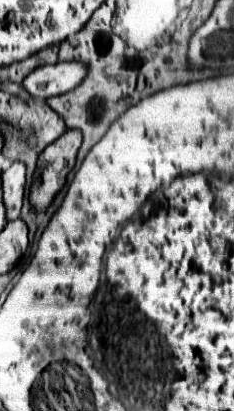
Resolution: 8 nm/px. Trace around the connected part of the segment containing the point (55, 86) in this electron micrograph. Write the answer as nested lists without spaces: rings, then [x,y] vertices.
[[[75,61],[41,65],[23,79],[23,87],[33,99],[45,101],[49,97],[71,91],[75,85],[79,85],[85,73],[85,65],[79,65]]]

